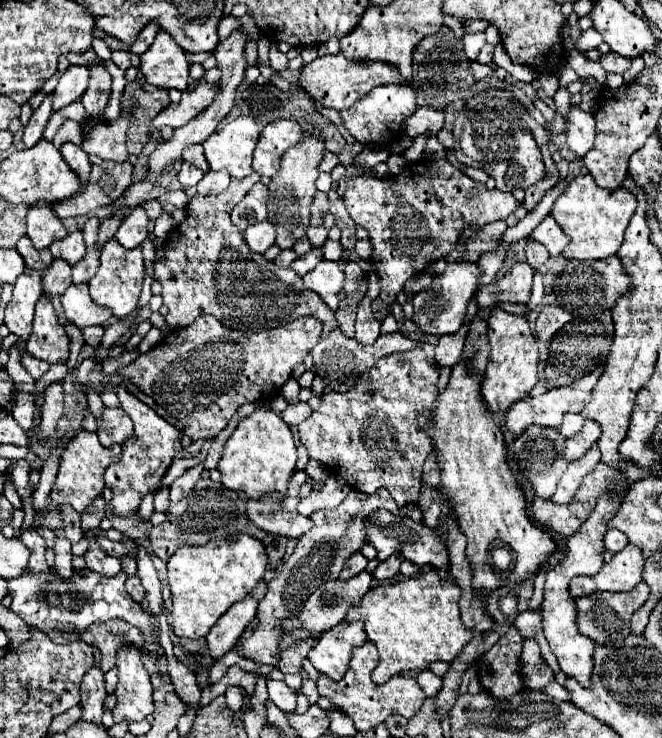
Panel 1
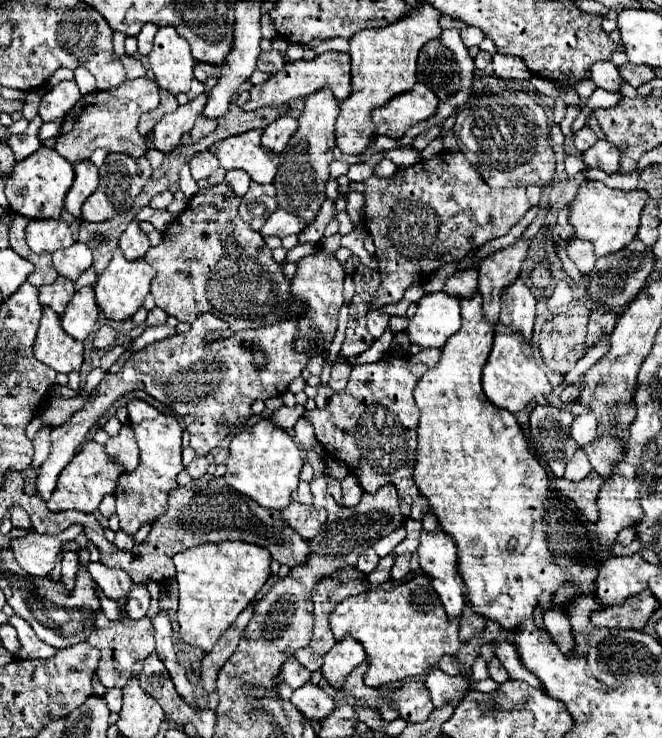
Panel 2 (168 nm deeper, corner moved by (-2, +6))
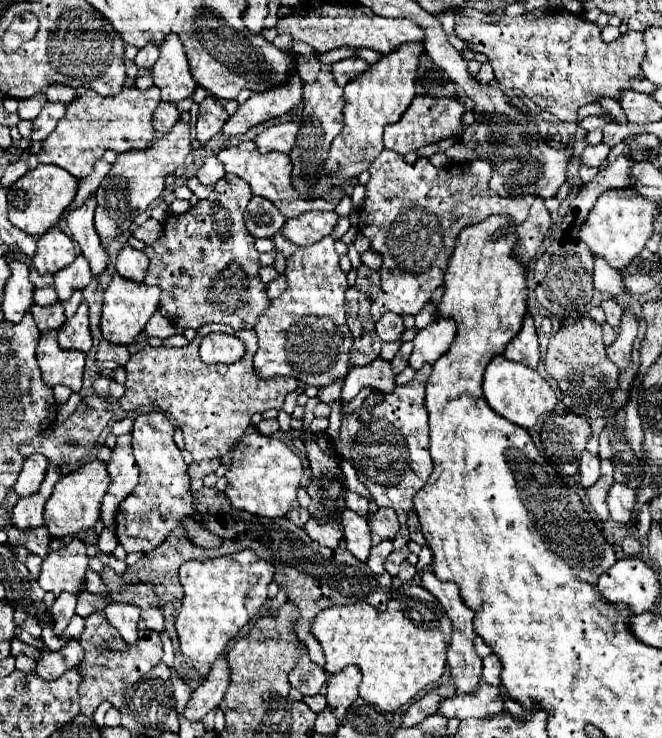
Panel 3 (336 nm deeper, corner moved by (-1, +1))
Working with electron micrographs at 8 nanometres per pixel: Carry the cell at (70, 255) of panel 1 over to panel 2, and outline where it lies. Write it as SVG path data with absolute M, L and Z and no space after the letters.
M73 243L71 247L53 253L55 271L73 283L81 273L85 273L91 267L91 263L93 263L91 249L85 243Z

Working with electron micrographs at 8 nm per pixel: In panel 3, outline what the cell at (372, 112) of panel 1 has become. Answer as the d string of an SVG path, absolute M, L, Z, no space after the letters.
M416 96L396 124L386 124L386 128L384 128L384 148L394 150L394 152L404 156L404 154L408 154L408 152L412 152L420 146L434 144L442 138L450 138L460 128L462 112L464 112L464 106L458 100L434 98L434 96Z

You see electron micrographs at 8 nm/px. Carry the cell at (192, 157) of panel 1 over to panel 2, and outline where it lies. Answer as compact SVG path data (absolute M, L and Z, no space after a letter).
M201 115L201 117L197 119L197 123L195 123L193 131L191 131L191 139L197 143L199 139L207 137L207 135L209 135L209 133L213 133L215 129L217 129L217 119L207 119L205 115Z

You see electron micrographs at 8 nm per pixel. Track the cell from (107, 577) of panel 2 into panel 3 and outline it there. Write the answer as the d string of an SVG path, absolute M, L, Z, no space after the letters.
M108 602L104 608L104 614L108 618L108 622L120 632L120 636L126 642L134 642L138 628L136 622L140 618L142 608L134 606L134 604L118 604L118 602Z

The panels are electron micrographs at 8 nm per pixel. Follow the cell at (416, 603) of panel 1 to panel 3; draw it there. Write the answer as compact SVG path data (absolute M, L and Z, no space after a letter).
M410 584L408 594L392 598L384 612L366 602L322 610L312 624L312 634L324 648L324 670L334 674L348 664L356 664L362 670L360 696L380 710L394 712L444 674L450 618L428 590Z

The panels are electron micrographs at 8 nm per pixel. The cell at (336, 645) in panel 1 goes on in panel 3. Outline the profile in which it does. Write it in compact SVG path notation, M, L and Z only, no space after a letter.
M346 666L344 670L330 674L326 684L326 698L332 714L340 720L348 706L358 698L358 684L362 680L362 672L358 666Z

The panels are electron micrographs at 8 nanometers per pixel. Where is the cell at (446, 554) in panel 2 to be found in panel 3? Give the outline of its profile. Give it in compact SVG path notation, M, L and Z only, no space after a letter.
M426 568L422 572L422 586L434 594L438 598L438 602L444 606L448 618L452 620L452 640L448 644L448 668L450 668L450 676L454 680L454 686L460 690L460 692L474 692L474 688L480 684L480 674L482 674L482 660L478 658L478 654L474 652L474 646L472 646L472 640L476 636L474 632L474 626L472 626L472 618L474 618L474 612L462 602L460 598L460 590L454 582L442 582L436 578L436 574L432 572L432 568Z

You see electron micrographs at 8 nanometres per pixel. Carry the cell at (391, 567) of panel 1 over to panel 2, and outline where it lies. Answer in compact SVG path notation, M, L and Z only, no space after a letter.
M403 553L403 555L397 557L395 567L393 567L393 571L391 571L391 577L393 577L395 581L401 581L403 577L409 575L409 557L411 557L409 553Z

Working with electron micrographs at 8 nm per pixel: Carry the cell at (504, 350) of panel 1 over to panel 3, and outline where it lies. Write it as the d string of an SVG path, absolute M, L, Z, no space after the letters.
M494 356L490 360L490 364L486 366L484 398L496 414L508 418L510 422L514 422L522 428L532 428L538 422L538 418L542 414L552 412L556 402L558 402L556 392L548 384L546 378L542 378L536 370L532 370L532 368L520 364L520 362L508 360L504 356Z

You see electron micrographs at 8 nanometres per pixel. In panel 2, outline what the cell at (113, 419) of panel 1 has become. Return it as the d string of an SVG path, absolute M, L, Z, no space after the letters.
M123 425L119 435L109 437L109 441L105 445L105 453L109 457L115 457L127 473L135 471L135 467L139 465L139 449L137 449L131 425Z

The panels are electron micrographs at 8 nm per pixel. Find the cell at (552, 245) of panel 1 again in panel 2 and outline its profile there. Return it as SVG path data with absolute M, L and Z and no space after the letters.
M571 239L565 245L565 251L567 251L567 257L577 265L577 269L583 275L591 275L593 273L597 257L595 257L595 249L591 247L591 243L581 241L581 239Z

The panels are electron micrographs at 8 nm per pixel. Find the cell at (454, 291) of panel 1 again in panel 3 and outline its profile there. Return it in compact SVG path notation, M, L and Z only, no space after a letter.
M438 316L428 326L420 328L414 336L414 350L410 356L410 366L420 368L424 362L436 362L442 354L448 352L456 336L456 322L452 318Z

